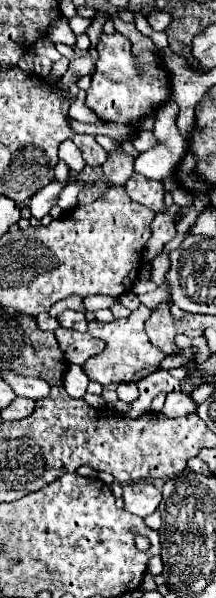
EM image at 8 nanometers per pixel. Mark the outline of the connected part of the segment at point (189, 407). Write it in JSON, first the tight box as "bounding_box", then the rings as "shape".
{"bounding_box":[161,392,197,418],"shape":[[[171,392],[171,394],[167,394],[167,400],[165,400],[161,414],[169,416],[169,418],[177,418],[177,416],[193,414],[195,410],[197,410],[197,406],[191,400],[191,396],[187,396],[183,392]]]}

